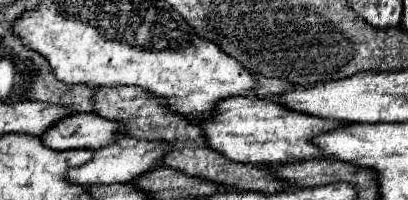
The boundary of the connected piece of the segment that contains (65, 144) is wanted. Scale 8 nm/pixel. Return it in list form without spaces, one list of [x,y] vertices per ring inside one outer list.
[[[75,114],[63,118],[59,126],[53,126],[47,134],[41,136],[45,146],[55,150],[71,148],[105,148],[119,140],[119,122],[99,118],[99,114]]]

